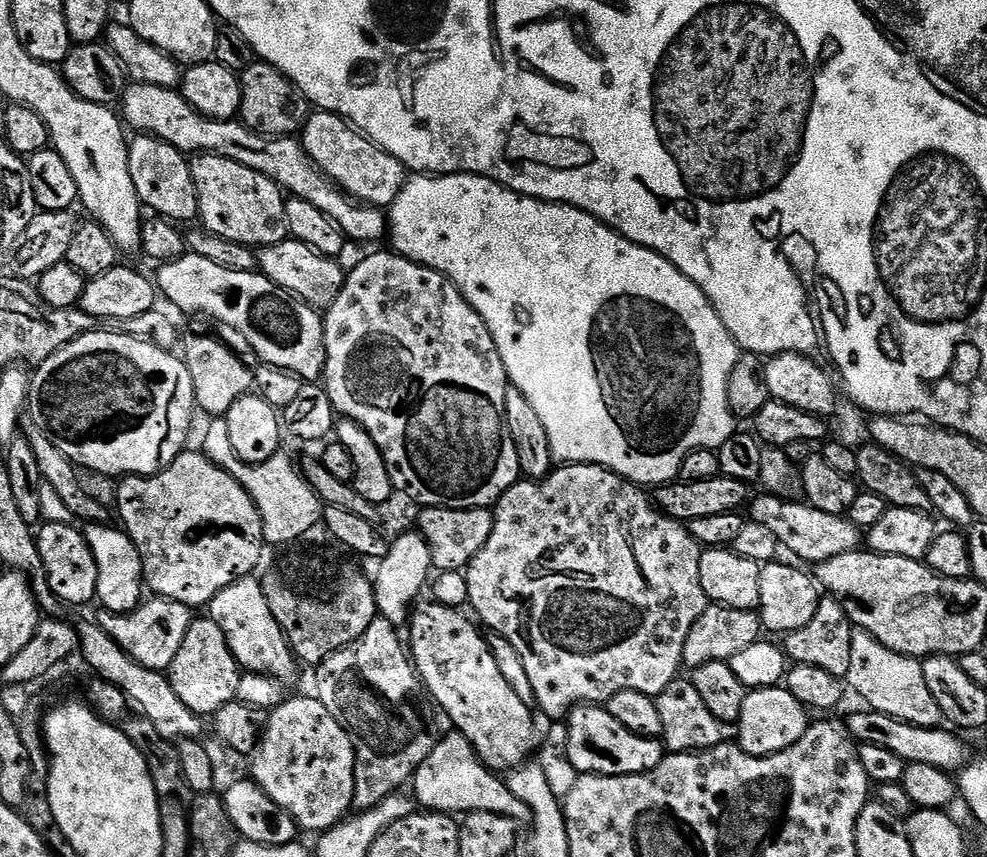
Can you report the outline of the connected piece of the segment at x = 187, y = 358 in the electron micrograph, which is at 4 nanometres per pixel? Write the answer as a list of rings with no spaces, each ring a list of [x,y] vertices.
[[[192,332],[183,337],[182,359],[190,370],[190,382],[196,395],[197,409],[205,412],[208,418],[227,416],[230,406],[238,402],[238,398],[249,395],[254,388],[254,372],[248,364],[223,340],[212,332]]]

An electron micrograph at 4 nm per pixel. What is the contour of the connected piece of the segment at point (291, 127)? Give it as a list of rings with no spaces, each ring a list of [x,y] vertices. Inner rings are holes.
[[[257,59],[256,63],[250,65],[245,72],[239,73],[239,77],[242,102],[238,119],[241,124],[245,124],[258,134],[273,138],[295,137],[303,129],[310,115],[310,105],[302,90],[298,90],[298,86],[294,86],[294,82],[286,78],[286,74],[282,74],[265,60]]]

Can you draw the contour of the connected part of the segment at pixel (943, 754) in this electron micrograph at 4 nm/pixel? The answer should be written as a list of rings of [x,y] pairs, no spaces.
[[[863,711],[854,713],[848,720],[848,728],[846,727],[847,735],[857,745],[882,746],[882,750],[891,750],[892,753],[898,754],[898,758],[902,758],[905,765],[936,766],[938,770],[949,774],[959,773],[970,759],[967,746],[956,737],[959,735],[955,731],[947,727],[919,728],[913,724],[890,718],[881,712]]]

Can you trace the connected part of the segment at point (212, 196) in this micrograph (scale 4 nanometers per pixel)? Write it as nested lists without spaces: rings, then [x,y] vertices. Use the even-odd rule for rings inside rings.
[[[225,156],[191,157],[192,177],[198,196],[198,220],[203,231],[230,242],[249,246],[277,244],[289,239],[285,193],[266,174],[258,174]]]

